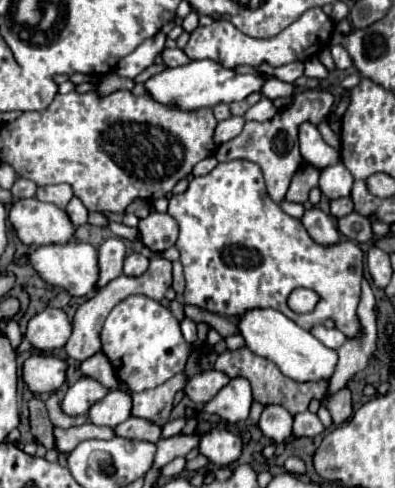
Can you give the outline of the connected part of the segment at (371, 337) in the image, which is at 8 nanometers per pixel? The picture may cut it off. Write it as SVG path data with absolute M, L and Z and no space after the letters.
M363 279L363 283L361 283L361 301L357 307L357 317L359 317L359 325L361 325L361 335L349 337L337 351L339 363L329 381L323 401L329 395L343 389L347 379L353 377L357 371L365 369L369 359L379 351L377 323L375 323L375 297L373 297L373 291L371 291L367 279Z

